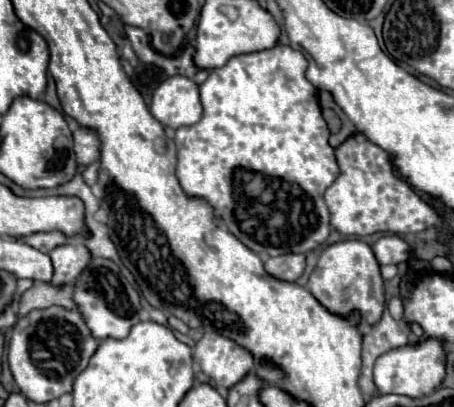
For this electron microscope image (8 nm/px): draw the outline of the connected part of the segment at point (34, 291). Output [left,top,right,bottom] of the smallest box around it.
[16,283,76,317]

